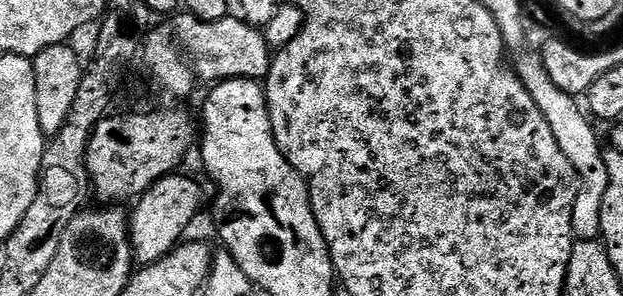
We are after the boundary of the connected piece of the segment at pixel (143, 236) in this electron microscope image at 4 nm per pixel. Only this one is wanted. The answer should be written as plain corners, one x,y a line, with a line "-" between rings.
170,175
159,179
146,193
136,198
132,206
134,209
131,209
129,231
134,258
142,266
153,265
176,249
182,238
186,236
185,228
192,223
193,216
201,209
200,187
191,178
181,176

